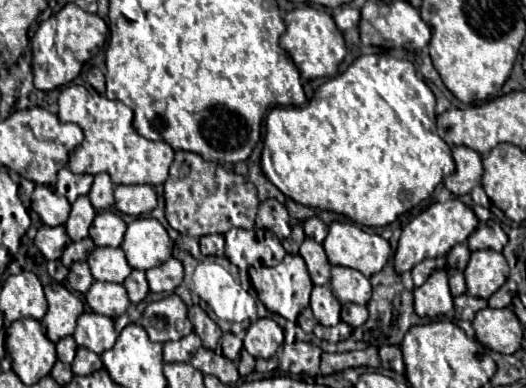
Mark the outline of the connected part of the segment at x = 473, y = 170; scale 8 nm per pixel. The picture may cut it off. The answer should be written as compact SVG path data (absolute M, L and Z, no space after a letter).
M455 146L453 148L453 160L457 170L443 180L445 188L453 196L463 196L469 194L475 186L481 184L483 176L483 166L481 166L481 156L465 146Z

